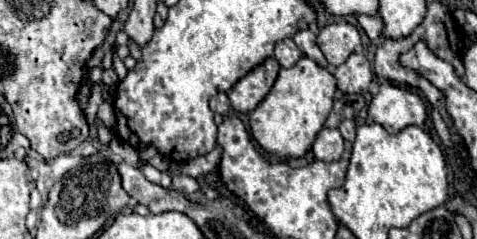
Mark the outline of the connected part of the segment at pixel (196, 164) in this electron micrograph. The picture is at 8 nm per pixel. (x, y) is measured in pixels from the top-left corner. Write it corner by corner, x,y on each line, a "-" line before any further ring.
216,145
208,155
196,157
196,159
192,159
192,161
184,161
184,163
182,163
182,173
190,175
190,177
216,173
216,171
218,171
220,157
222,157
222,147
220,147
220,145

